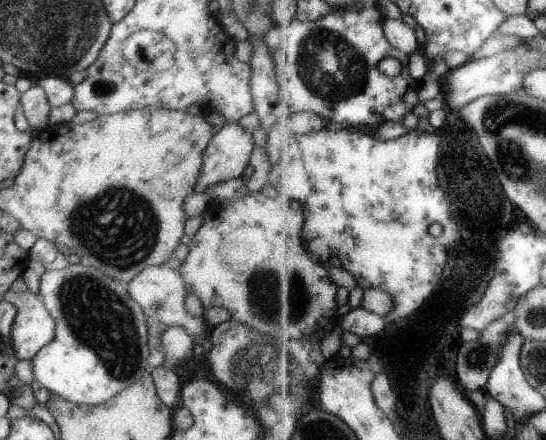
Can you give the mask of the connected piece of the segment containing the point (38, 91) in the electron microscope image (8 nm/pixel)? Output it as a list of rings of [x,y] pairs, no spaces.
[[[38,84],[21,93],[21,106],[23,106],[24,115],[27,119],[29,130],[42,130],[49,123],[49,112],[52,106],[49,106],[47,94]]]

